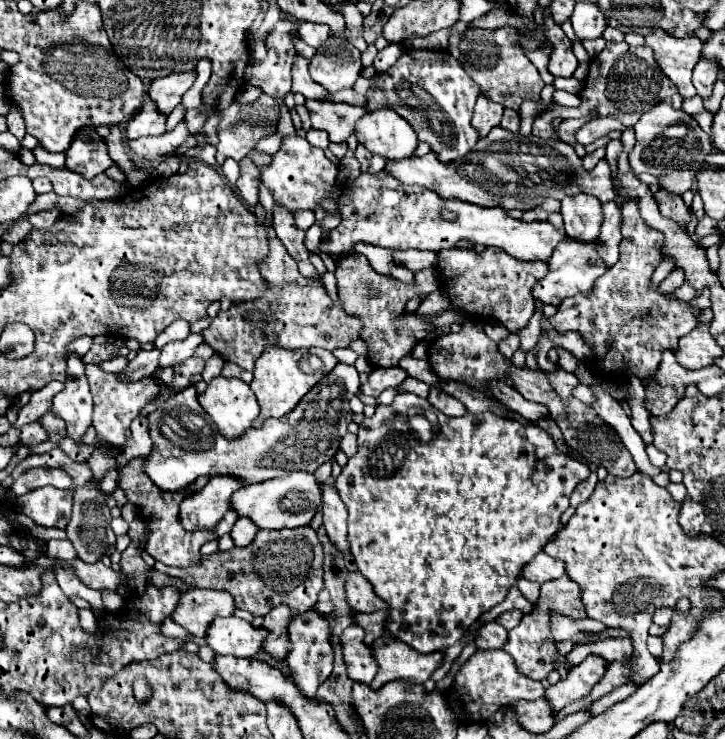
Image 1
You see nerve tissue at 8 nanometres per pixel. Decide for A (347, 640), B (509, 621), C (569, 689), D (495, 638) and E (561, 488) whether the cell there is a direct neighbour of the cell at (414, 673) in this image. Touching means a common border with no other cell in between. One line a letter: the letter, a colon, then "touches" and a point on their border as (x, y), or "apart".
A: touches (376, 663)
B: apart
C: apart
D: apart
E: touches (412, 647)

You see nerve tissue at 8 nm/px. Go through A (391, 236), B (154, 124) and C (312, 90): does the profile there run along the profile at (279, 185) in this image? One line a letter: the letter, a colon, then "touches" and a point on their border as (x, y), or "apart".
A: touches (337, 214)
B: apart
C: apart

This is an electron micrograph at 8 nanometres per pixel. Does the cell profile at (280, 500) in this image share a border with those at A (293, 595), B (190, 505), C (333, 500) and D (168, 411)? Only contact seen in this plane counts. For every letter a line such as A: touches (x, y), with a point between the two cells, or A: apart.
A: touches (284, 528)
B: touches (232, 496)
C: touches (321, 497)
D: touches (280, 476)

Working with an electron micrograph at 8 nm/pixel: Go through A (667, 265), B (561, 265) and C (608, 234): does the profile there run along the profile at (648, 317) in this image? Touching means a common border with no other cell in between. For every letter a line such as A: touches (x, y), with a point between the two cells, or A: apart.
A: touches (653, 273)
B: touches (588, 292)
C: touches (621, 236)

